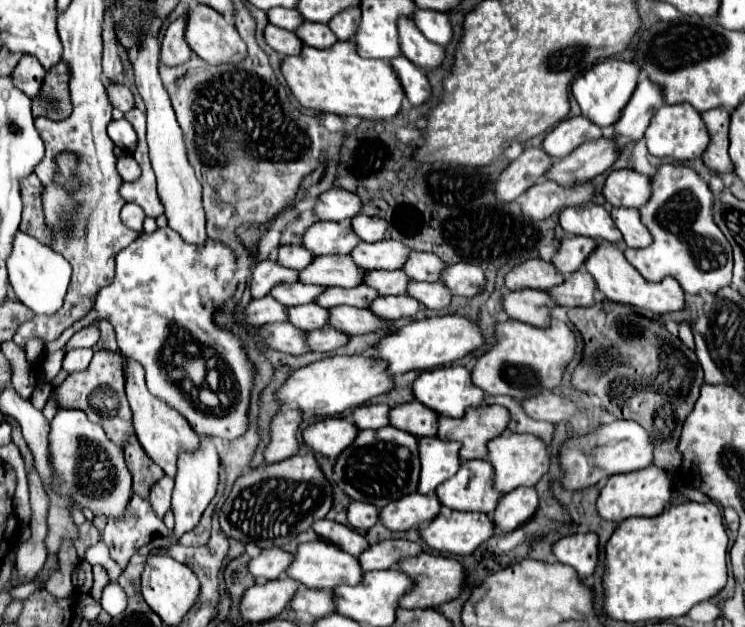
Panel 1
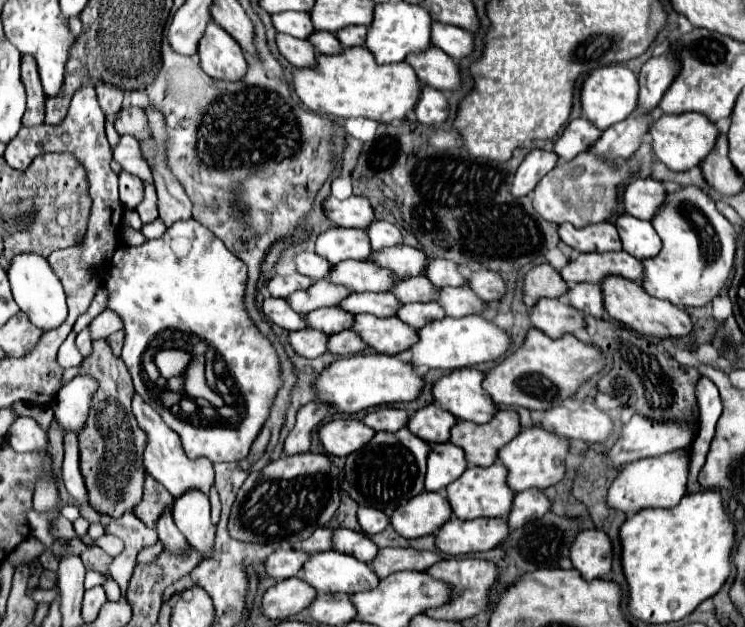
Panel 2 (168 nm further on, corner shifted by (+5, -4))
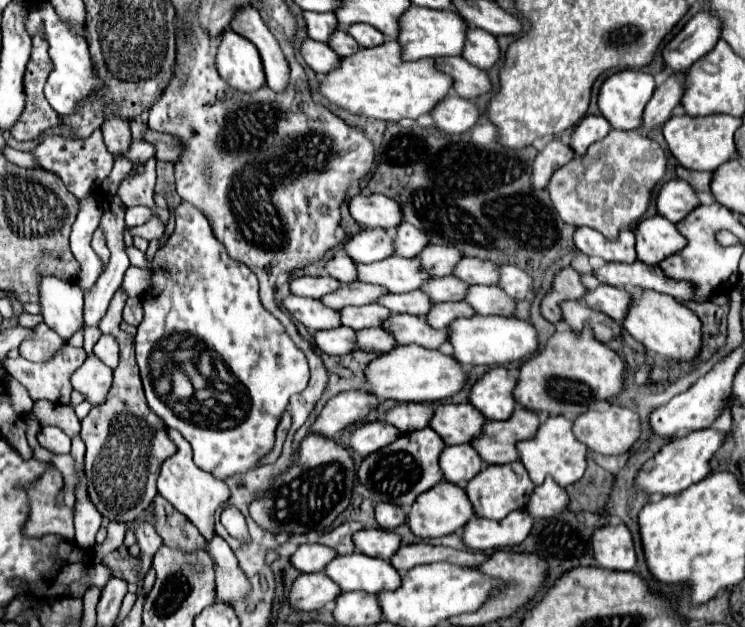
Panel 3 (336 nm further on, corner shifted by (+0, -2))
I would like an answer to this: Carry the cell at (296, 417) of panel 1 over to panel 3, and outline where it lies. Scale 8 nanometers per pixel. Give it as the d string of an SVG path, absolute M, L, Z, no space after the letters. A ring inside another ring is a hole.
M348 390L324 406L322 414L316 418L312 432L324 432L324 436L334 436L336 432L362 422L370 410L374 410L380 404L376 396L372 396L366 390Z

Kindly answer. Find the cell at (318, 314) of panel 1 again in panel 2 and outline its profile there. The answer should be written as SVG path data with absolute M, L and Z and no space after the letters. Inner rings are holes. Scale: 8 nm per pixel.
M319 308L319 310L303 314L303 320L307 322L309 328L323 330L325 334L337 334L341 330L351 328L353 314L349 314L341 308Z

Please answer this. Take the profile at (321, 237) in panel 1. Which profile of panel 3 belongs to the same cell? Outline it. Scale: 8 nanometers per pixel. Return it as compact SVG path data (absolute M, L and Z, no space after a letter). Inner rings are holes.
M366 228L358 232L354 238L346 242L344 250L354 262L362 262L362 264L378 262L394 254L392 236L384 228Z

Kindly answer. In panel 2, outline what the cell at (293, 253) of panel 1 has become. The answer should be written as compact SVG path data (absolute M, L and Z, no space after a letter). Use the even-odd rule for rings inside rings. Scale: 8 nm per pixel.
M309 250L297 254L297 256L293 258L293 262L295 262L299 274L309 276L309 278L315 278L315 280L325 278L325 276L329 274L329 270L331 270L331 264L329 264L325 258L321 258L321 256L315 254L315 252L309 252Z

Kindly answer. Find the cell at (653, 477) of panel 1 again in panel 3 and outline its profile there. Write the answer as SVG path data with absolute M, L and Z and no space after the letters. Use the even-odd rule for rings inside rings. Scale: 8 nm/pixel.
M704 428L700 432L692 432L684 438L670 440L654 458L650 458L642 466L642 470L638 472L638 478L636 478L636 486L648 494L662 494L662 496L672 496L672 494L686 490L688 486L704 480L712 472L710 462L726 438L728 438L726 432L720 432L714 428Z

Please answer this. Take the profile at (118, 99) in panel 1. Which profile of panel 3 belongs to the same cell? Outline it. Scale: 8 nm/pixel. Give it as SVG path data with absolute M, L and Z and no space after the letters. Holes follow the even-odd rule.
M148 130L146 140L156 146L156 158L162 162L176 164L176 160L180 160L180 152L184 152L184 144L180 144L180 140L176 140L176 136Z

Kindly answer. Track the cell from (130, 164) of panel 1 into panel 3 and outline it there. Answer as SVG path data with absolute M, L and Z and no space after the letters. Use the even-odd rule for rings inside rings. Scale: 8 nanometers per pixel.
M151 158L144 164L144 170L138 172L134 178L126 178L120 188L118 196L124 202L124 206L147 206L160 217L166 229L169 219L169 210L162 209L154 201L156 185L156 159Z

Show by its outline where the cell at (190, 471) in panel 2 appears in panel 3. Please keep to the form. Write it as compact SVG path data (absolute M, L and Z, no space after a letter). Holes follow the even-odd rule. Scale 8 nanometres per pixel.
M168 430L170 440L176 444L178 452L174 456L170 456L168 460L164 460L160 476L158 476L158 492L178 510L182 512L198 530L204 538L212 540L214 532L214 514L216 510L230 498L230 490L222 480L216 480L212 474L202 472L194 460L192 460L192 448L190 444L184 440L184 436L180 436L180 432L176 430Z

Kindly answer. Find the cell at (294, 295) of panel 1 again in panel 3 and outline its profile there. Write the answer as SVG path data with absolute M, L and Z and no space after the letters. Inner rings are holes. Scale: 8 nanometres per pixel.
M350 282L344 284L340 290L328 294L322 298L322 302L334 310L346 308L346 306L364 306L364 304L374 304L378 302L380 296L388 294L386 288L374 286L374 284L366 284L366 282Z

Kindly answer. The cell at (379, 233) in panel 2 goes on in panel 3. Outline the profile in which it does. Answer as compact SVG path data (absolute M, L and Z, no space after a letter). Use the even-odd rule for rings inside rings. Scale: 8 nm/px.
M402 222L396 230L396 236L394 236L394 246L396 246L396 254L404 256L404 258L414 258L418 256L426 246L430 244L428 236L414 228L412 224L408 222Z

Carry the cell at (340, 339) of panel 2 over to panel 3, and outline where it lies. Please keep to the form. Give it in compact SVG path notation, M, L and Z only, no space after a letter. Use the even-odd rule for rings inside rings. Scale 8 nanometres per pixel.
M364 328L358 332L358 348L366 350L366 352L376 352L376 354L384 354L390 352L392 348L396 348L396 340L392 338L392 334L384 332L382 328Z

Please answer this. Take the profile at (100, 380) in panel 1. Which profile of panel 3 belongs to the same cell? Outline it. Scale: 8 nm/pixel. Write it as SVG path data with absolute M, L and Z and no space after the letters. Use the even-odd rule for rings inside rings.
M118 288L110 300L110 306L100 320L100 330L112 334L120 342L120 366L114 370L114 384L104 404L90 410L82 420L82 440L86 442L86 484L88 496L98 512L114 522L134 522L152 504L156 496L156 478L160 464L176 452L176 446L168 438L166 424L152 412L152 426L148 424L150 408L144 400L140 372L134 360L134 336L120 330L122 308L128 294Z

